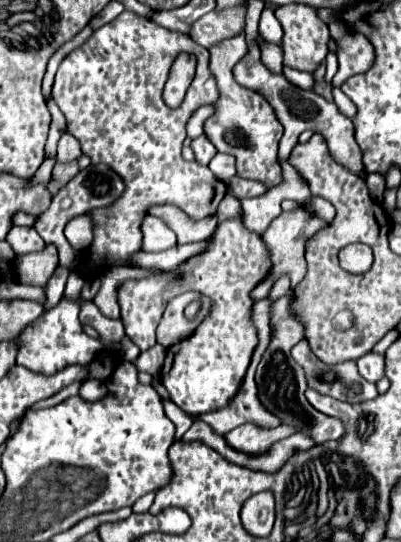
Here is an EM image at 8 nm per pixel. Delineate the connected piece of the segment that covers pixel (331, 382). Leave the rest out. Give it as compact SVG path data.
M301 339L293 347L291 355L303 367L309 387L323 395L329 395L333 399L347 401L347 403L361 403L377 397L375 385L365 381L357 373L355 361L327 365L321 359L317 359L315 353L311 353L305 339Z

